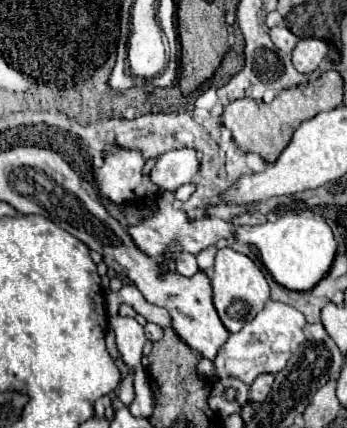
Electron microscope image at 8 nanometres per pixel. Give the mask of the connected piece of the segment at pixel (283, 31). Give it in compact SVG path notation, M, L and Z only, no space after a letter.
M286 25L272 27L272 29L270 29L270 39L272 39L272 43L274 43L278 49L282 49L282 51L286 51L286 53L290 53L290 51L296 47L296 43L298 43L298 37L296 37Z

